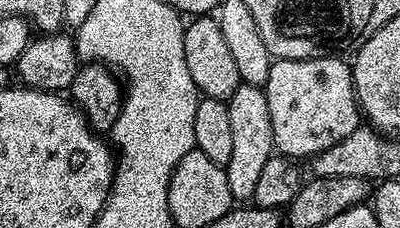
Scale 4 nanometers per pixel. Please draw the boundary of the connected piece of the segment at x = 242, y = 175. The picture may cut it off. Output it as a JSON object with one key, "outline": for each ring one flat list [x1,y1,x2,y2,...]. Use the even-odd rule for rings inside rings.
{"outline":[[243,83,236,88,234,95,228,98,227,102,234,148,226,172,233,198,237,202,244,203,254,195,254,187,258,187,258,178,266,159,270,159,274,155,272,128,270,127,270,107,266,103,266,95,261,86]]}

